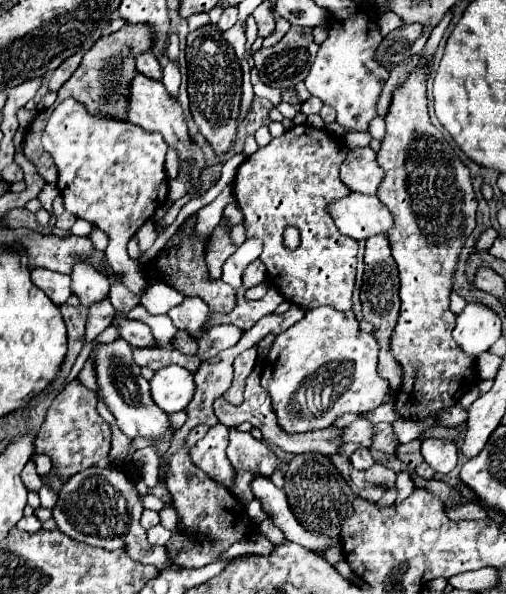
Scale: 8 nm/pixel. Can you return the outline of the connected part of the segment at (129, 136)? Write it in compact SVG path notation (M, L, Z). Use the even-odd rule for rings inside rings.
M65 99L49 117L43 131L43 149L51 153L59 171L57 187L65 209L107 233L109 247L105 257L113 273L119 273L123 285L141 295L145 291L141 261L127 255L127 243L167 199L165 153L169 147L163 137L127 121L93 117L81 103Z

